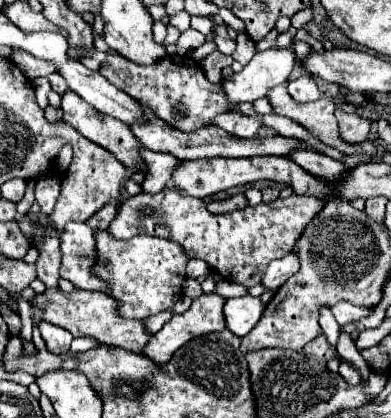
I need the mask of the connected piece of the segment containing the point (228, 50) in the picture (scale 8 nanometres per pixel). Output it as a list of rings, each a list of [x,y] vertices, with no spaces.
[[[217,22],[215,28],[217,28],[217,36],[215,36],[217,50],[219,50],[219,52],[225,52],[225,54],[233,54],[233,52],[235,52],[235,40],[231,40],[231,38],[227,36],[227,28],[225,28],[225,24]]]

